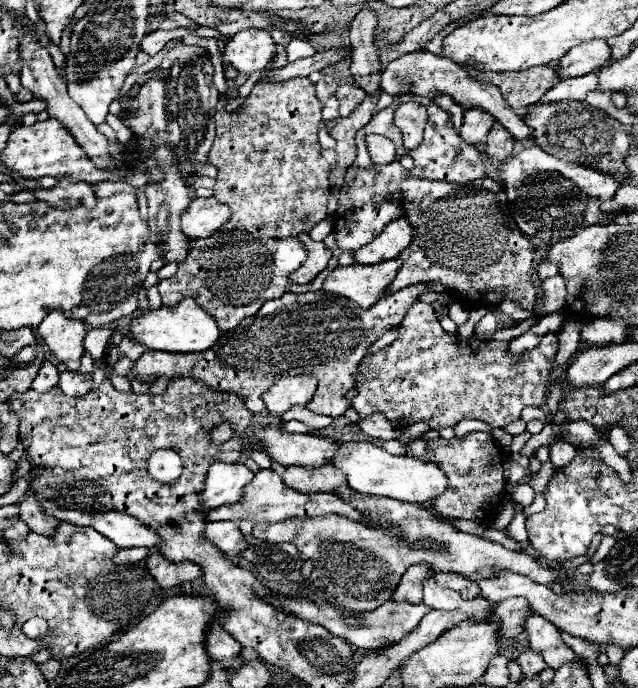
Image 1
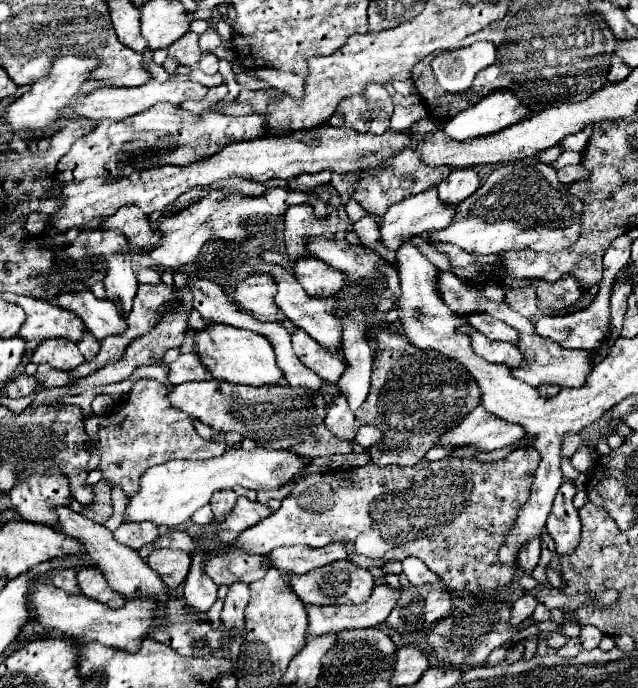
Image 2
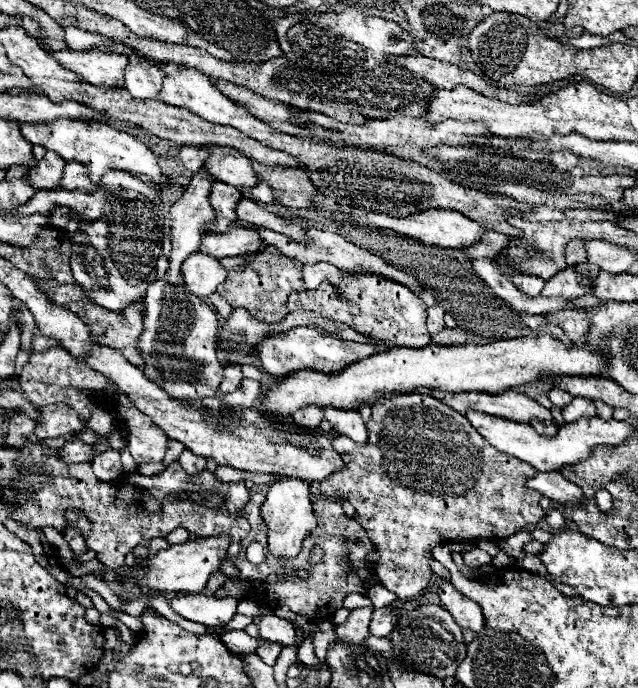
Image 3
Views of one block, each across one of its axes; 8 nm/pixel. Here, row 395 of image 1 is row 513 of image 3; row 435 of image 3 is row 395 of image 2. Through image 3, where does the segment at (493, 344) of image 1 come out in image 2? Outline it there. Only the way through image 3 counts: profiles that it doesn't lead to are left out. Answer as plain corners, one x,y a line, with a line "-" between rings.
370,328
368,338
370,346
378,354
378,360
374,362
374,396
368,396
358,412
350,412
346,398
338,396
334,406
330,406
324,424
340,440
354,440
358,428
364,424
376,426
384,432
382,440
388,440
390,444
408,442
410,450
394,448
392,452
382,452
372,446
372,462
378,466
414,466
424,458
442,432
450,430
478,406
480,390
474,378
466,374
458,362
442,358
432,350
418,350
402,334
388,332
384,328

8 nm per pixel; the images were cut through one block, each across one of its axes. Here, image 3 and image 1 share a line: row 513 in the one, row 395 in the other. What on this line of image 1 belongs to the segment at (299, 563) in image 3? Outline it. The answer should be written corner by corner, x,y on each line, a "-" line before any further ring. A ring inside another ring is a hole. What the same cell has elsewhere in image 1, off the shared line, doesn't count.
426,284
402,288
366,310
358,308
358,304
350,304
350,300
342,300
342,296
330,296
324,292
286,292
282,298
266,302
258,314
242,320
238,328
222,332
218,344
210,352
198,356
174,356
172,352
146,350
132,364
130,374
142,382
158,378
194,378
216,392
234,392
242,396
246,408
254,414
266,409
260,396
278,376
314,374
322,386
330,386
332,396
328,410
336,412
328,414
336,418
350,406
350,402
342,398
342,392
346,394
354,388
352,374
368,346
372,346
386,330
398,326
410,304
416,302
424,290
-
338,396
342,398
340,408
336,406

